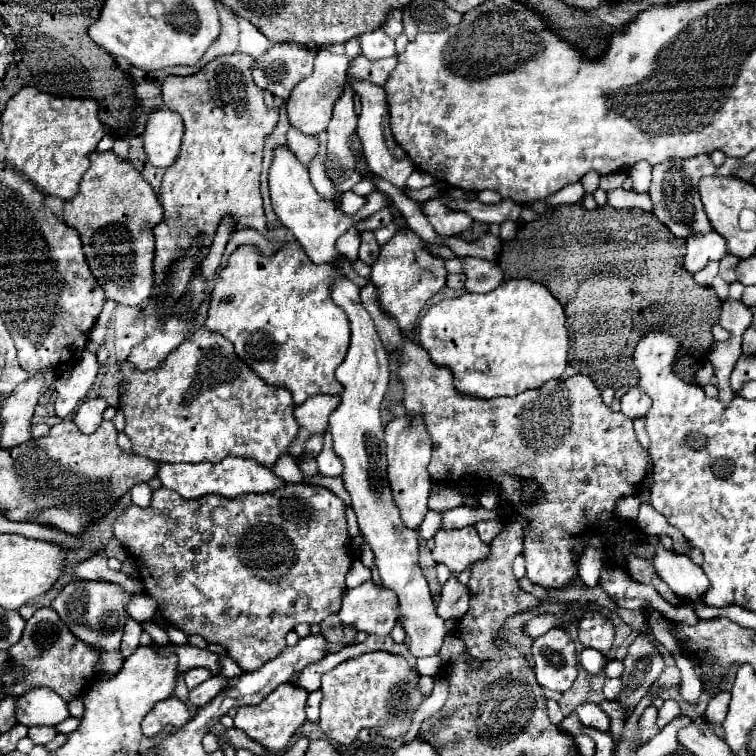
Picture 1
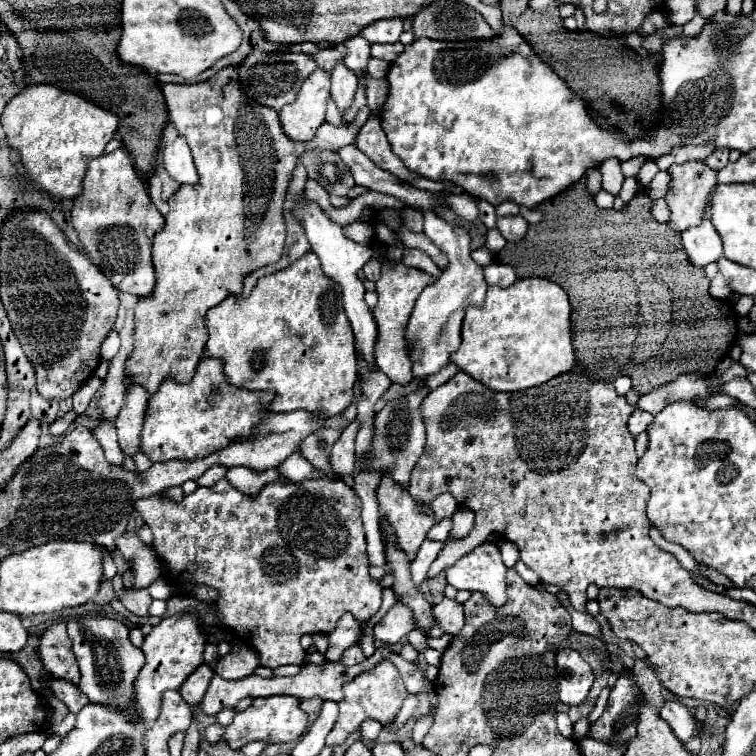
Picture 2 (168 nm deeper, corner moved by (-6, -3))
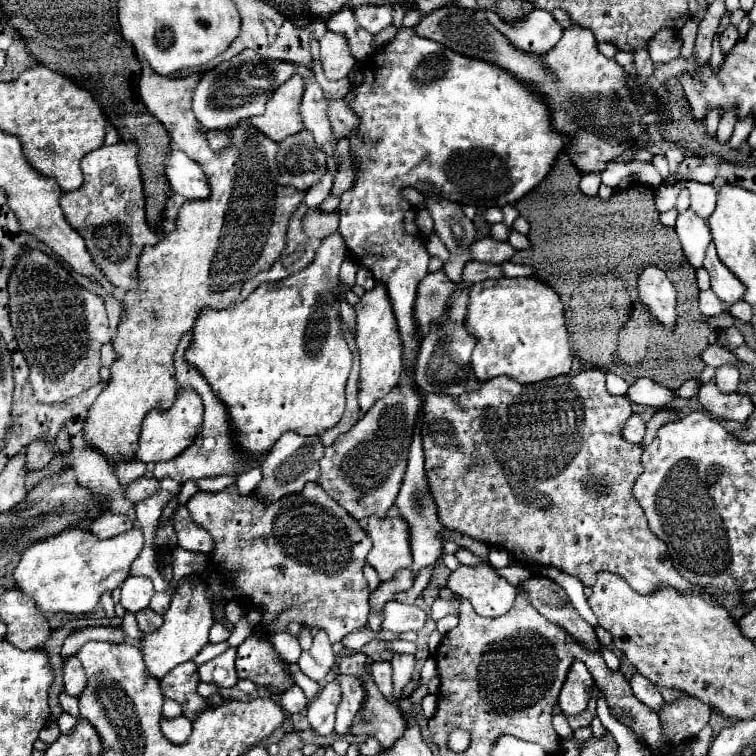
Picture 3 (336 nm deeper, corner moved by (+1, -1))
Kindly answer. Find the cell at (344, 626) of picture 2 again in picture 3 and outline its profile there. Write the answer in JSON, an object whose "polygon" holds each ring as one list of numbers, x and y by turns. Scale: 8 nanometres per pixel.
{"polygon":[[319,631,315,635,311,649,301,653,297,665,313,681,321,681,327,677,327,673,335,665,335,653,331,649,331,643,329,643,329,637,325,631]]}

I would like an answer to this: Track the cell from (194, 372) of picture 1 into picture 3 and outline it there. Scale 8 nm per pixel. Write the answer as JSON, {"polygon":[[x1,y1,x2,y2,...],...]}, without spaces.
{"polygon":[[181,389,177,393,177,399,171,409,167,409,167,411,153,409,145,417,135,459,143,461,143,463,159,463,159,461,169,461,169,459,177,457,179,453,183,453,183,449,187,449,191,445,191,441,195,441,195,437,197,437,201,429,203,413,203,403,199,401,197,393,189,391,189,389]]}

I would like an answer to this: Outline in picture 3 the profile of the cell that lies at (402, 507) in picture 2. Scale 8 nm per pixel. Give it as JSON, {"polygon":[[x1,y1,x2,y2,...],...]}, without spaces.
{"polygon":[[371,517,367,525,367,537,373,541,367,563,377,571,381,581,393,579,399,569,411,565,407,523,401,517]]}

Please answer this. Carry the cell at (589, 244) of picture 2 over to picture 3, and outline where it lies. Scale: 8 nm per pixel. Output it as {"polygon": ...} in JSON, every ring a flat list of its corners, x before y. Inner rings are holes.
{"polygon":[[561,151,539,187,531,189,523,199,515,203,519,213,531,225,531,249,517,251,511,261,533,267,537,271,537,279,551,285,551,289,559,293,565,305,569,343,575,357,579,357,589,367,621,375,629,385,641,377,649,377,667,389,679,389,685,381,695,379,705,369,705,363,699,359,699,355,709,345,707,335,711,331,719,331,705,325,705,317,699,313,699,287,695,269,689,265,675,229,661,225,659,211,655,209,653,201,655,191,649,185,633,183,627,191,615,191,609,199,599,199,583,195,579,189,579,179,581,173,571,163,571,159,567,159,567,153],[645,265,657,265,675,285,679,323,673,333,661,329,659,323,653,321,653,317,639,303,637,277]]}

